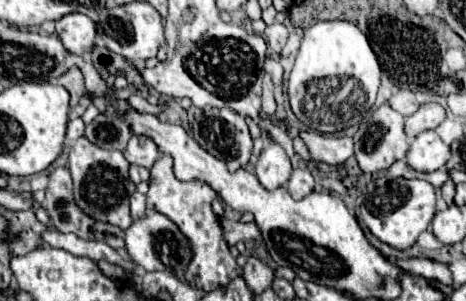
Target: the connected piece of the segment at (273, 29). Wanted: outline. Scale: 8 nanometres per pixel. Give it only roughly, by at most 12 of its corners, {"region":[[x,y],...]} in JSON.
{"region":[[280,22],[266,26],[264,40],[274,52],[282,52],[288,28]]}

